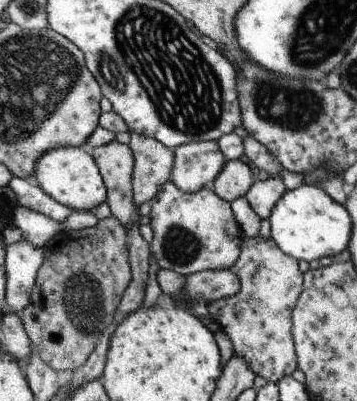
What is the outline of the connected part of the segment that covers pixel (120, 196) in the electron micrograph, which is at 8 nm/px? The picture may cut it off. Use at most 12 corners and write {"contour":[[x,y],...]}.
{"contour":[[115,140],[92,156],[107,186],[106,202],[125,228],[140,215],[133,202],[136,160]]}

